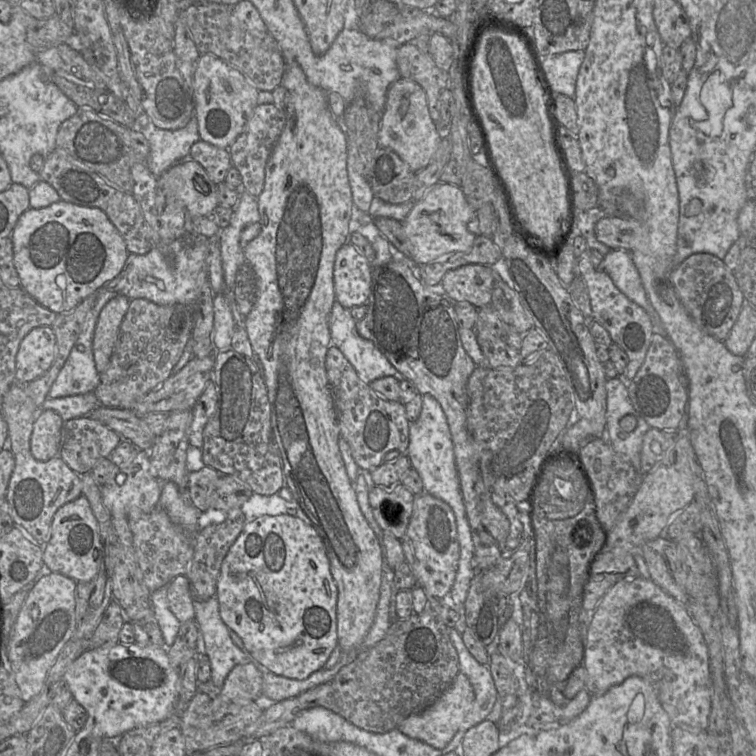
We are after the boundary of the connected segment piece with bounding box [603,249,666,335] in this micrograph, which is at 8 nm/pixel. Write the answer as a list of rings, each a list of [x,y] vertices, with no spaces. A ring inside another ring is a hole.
[[[612,249],[604,256],[603,270],[611,277],[616,287],[624,295],[643,308],[649,315],[653,325],[653,333],[666,335],[659,315],[645,292],[640,274],[633,263],[630,251]]]

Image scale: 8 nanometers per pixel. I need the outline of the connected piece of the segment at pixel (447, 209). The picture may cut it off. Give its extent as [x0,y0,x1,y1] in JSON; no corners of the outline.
[403,182,476,265]

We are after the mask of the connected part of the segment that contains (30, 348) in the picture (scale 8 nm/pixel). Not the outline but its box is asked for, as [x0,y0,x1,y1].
[15,326,56,385]

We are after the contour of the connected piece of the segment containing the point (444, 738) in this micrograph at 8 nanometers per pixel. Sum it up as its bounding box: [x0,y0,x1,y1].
[397,673,475,749]

